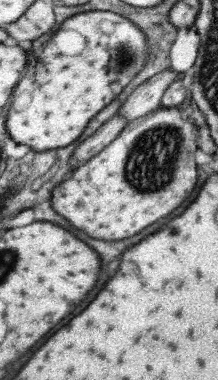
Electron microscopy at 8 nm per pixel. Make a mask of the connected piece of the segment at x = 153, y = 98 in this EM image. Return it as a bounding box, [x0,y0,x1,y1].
[117,68,180,121]

